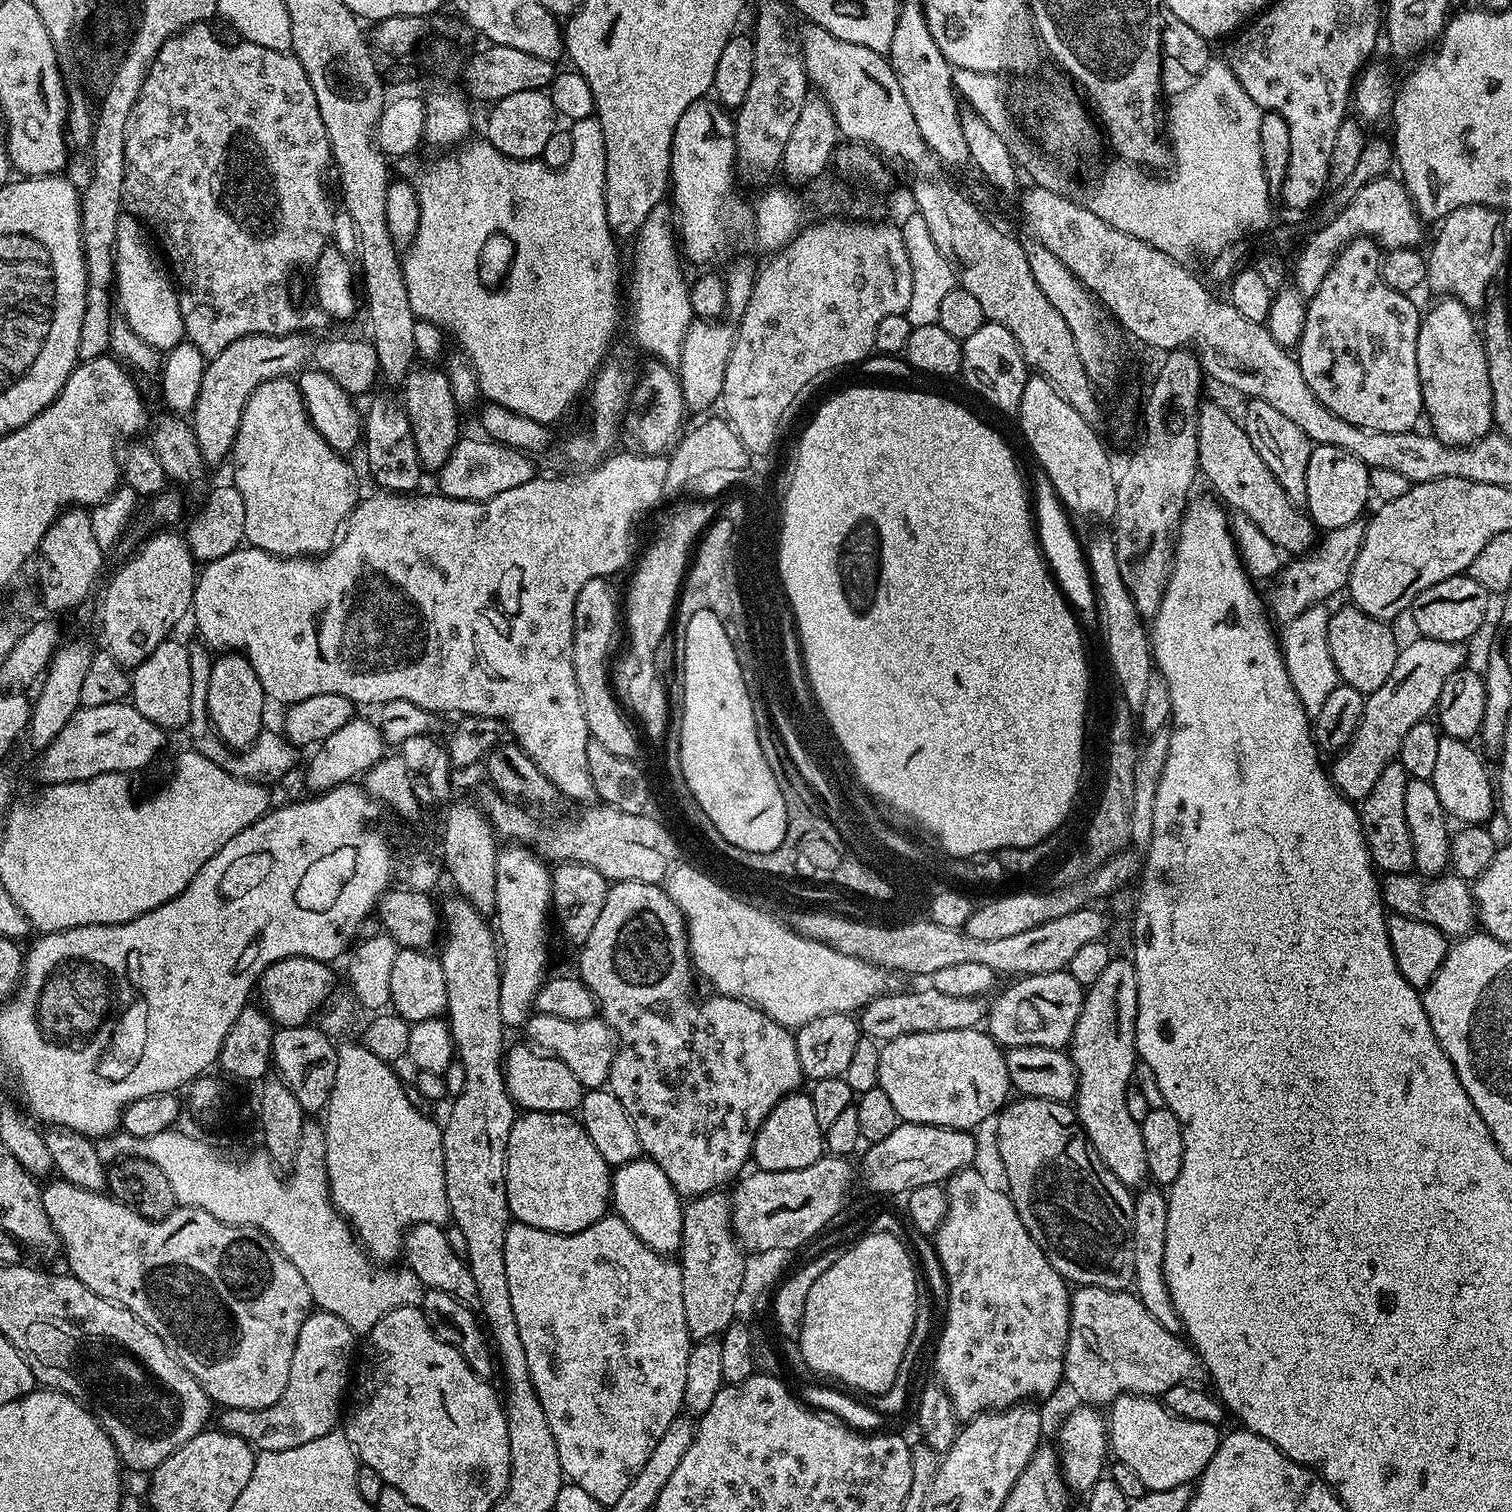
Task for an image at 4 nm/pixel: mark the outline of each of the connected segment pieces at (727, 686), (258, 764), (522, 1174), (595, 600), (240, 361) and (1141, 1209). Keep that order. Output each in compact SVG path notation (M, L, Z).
M698 610L686 623L682 634L682 651L684 662L684 709L682 710L682 734L680 735L680 758L683 765L690 765L690 778L694 782L692 798L698 804L708 808L710 822L715 822L719 832L724 832L728 840L736 840L744 848L757 848L768 852L785 846L788 834L788 811L782 798L782 790L774 778L774 770L770 770L770 762L766 762L766 754L762 754L762 746L758 742L755 728L754 710L751 696L743 681L743 670L738 656L722 622L716 613Z
M193 651L192 655L192 701L190 702L190 718L188 719L187 735L193 736L191 747L200 752L210 762L225 768L231 776L237 776L250 782L258 782L265 786L271 786L281 780L291 768L297 767L296 760L297 749L289 744L287 739L279 731L271 732L265 730L260 733L254 743L248 748L233 751L220 741L219 736L215 735L212 730L212 723L208 720L208 711L206 710L206 690L208 689L208 679L212 669L213 657L207 651Z
M530 1112L517 1115L510 1130L510 1142L506 1154L506 1198L513 1221L551 1232L577 1232L586 1230L603 1218L610 1208L612 1172L610 1166L598 1154L590 1134L575 1115L567 1112Z
M604 578L591 580L590 582L586 582L586 586L582 586L582 590L578 590L578 598L574 606L574 638L572 639L574 678L578 682L578 694L582 702L582 710L586 714L586 726L588 727L589 737L598 742L602 742L602 746L606 746L606 750L611 750L613 754L618 754L618 758L636 760L638 756L636 751L640 748L639 742L636 741L637 729L635 727L632 729L631 726L628 725L629 717L626 715L625 709L622 707L620 701L617 700L610 679L610 660L608 664L608 655L611 654L612 643L616 640L618 596L616 600L616 596L612 593L612 588L608 584L611 583Z
M304 334L238 338L238 342L230 342L230 346L226 346L226 350L222 350L222 354L211 357L205 363L202 386L198 386L198 398L190 413L192 434L201 448L205 465L220 464L223 460L225 463L229 459L238 434L238 426L242 422L242 410L246 406L250 394L254 394L254 390L262 382L295 377L297 374L303 373L309 366L317 372L326 373L331 380L338 382L338 386L343 392L347 392L353 398L366 395L375 386L376 380L378 382L378 377L381 375L378 354L375 353L374 344L367 339L364 339L365 341L347 340L346 337L340 336L337 340L320 340L315 344L314 341L307 340L306 337L300 335Z
M1144 1186L1134 1196L1134 1226L1132 1227L1132 1249L1134 1250L1135 1295L1140 1297L1142 1306L1162 1322L1166 1330L1179 1333L1180 1319L1174 1310L1170 1290L1164 1281L1164 1255L1166 1254L1166 1214L1168 1213L1167 1195L1159 1187Z

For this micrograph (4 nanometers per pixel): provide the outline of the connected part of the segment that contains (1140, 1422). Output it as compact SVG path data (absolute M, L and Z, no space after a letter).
M1120 1396L1112 1401L1110 1411L1106 1423L1111 1455L1130 1466L1150 1492L1191 1485L1199 1480L1222 1439L1221 1433L1216 1433L1217 1425L1178 1418L1151 1396Z

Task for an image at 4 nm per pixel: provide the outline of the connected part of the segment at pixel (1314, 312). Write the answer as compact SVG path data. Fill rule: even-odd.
M1358 236L1343 248L1318 294L1306 304L1304 329L1298 345L1298 359L1306 386L1314 390L1318 402L1338 418L1375 432L1410 432L1422 420L1424 403L1418 378L1418 330L1422 319L1413 297L1394 290L1384 280L1382 249L1367 236Z

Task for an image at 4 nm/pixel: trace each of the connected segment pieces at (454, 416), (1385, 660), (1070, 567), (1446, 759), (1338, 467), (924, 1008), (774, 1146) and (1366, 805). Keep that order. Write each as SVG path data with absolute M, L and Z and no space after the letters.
M413 366L405 378L402 393L404 393L404 396L402 395L404 413L408 415L410 430L414 434L414 446L418 446L420 467L427 471L429 468L432 474L439 473L446 458L450 458L454 446L462 439L460 432L462 412L454 402L448 373L438 366Z
M1355 606L1340 608L1328 617L1328 641L1330 658L1334 658L1336 675L1343 683L1362 693L1373 692L1390 678L1398 651L1396 636L1389 625L1382 620L1370 618L1362 609Z
M1037 469L1034 472L1032 481L1032 505L1034 511L1034 523L1037 536L1040 542L1040 549L1043 550L1044 560L1048 564L1049 572L1056 579L1060 591L1071 604L1073 612L1081 627L1095 629L1099 625L1097 618L1096 595L1093 593L1092 576L1089 574L1087 557L1083 545L1072 528L1073 521L1067 509L1057 497L1053 484L1045 472Z
M1441 735L1438 742L1438 759L1434 765L1432 785L1438 793L1442 806L1449 817L1461 825L1483 825L1498 808L1498 796L1494 791L1494 780L1488 777L1488 768L1484 760L1472 749L1473 745L1466 740L1459 740L1453 736Z
M1318 444L1313 447L1310 466L1306 466L1306 511L1317 529L1331 530L1361 519L1360 511L1370 501L1369 471L1357 456L1338 446Z
M925 986L921 992L900 992L897 996L885 994L865 1004L858 1012L860 1031L877 1042L902 1038L906 1034L941 1032L942 1030L966 1030L975 1028L985 1019L986 1004L983 999L967 996L958 998L942 994L942 990Z
M797 1090L791 1096L782 1098L774 1110L762 1122L752 1147L752 1160L761 1172L781 1172L782 1170L802 1170L810 1162L825 1155L824 1129L818 1126L814 1115L814 1102L811 1095Z
M1393 762L1378 774L1378 782L1374 782L1374 790L1359 805L1360 822L1364 825L1364 841L1368 844L1368 853L1372 855L1373 865L1381 873L1409 873L1414 867L1413 843L1410 830L1406 826L1406 786L1410 777L1404 767Z

